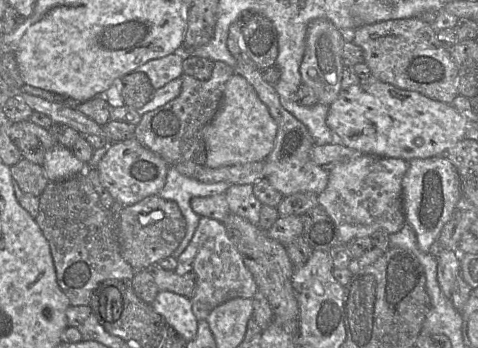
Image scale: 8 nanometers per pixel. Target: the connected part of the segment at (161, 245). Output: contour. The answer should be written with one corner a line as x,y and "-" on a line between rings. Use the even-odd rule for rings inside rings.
159,195
124,206
117,221
117,237
123,259
135,270
145,270
173,254
186,235
186,220
178,204

